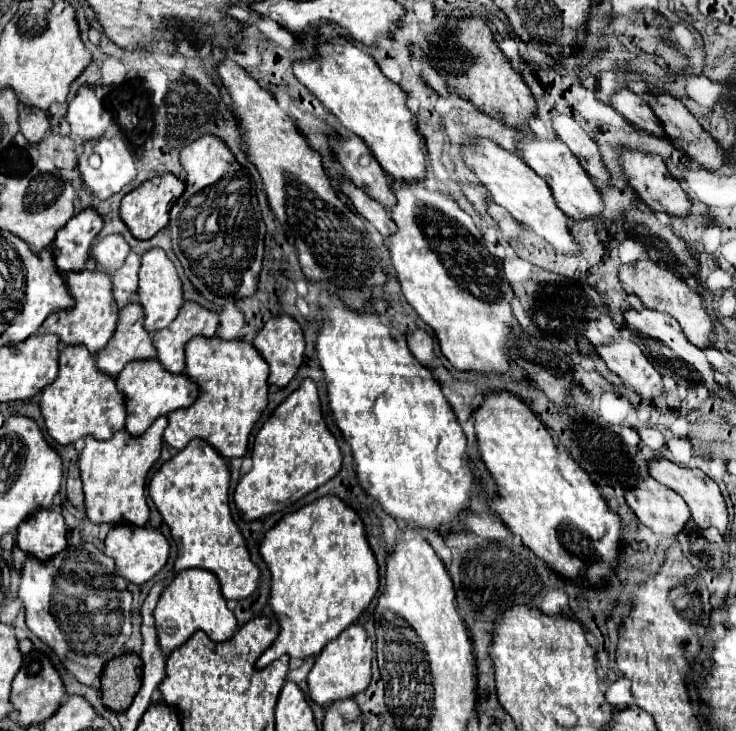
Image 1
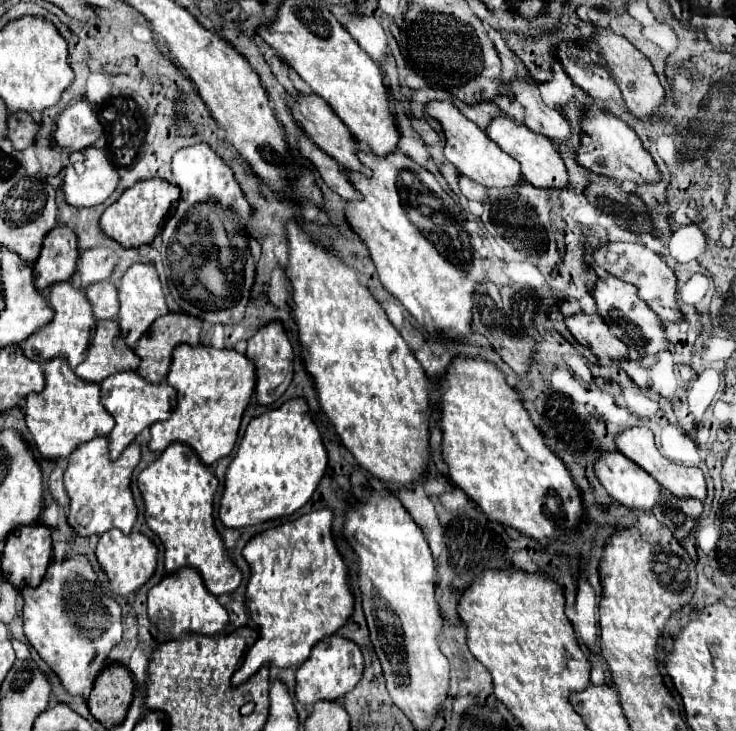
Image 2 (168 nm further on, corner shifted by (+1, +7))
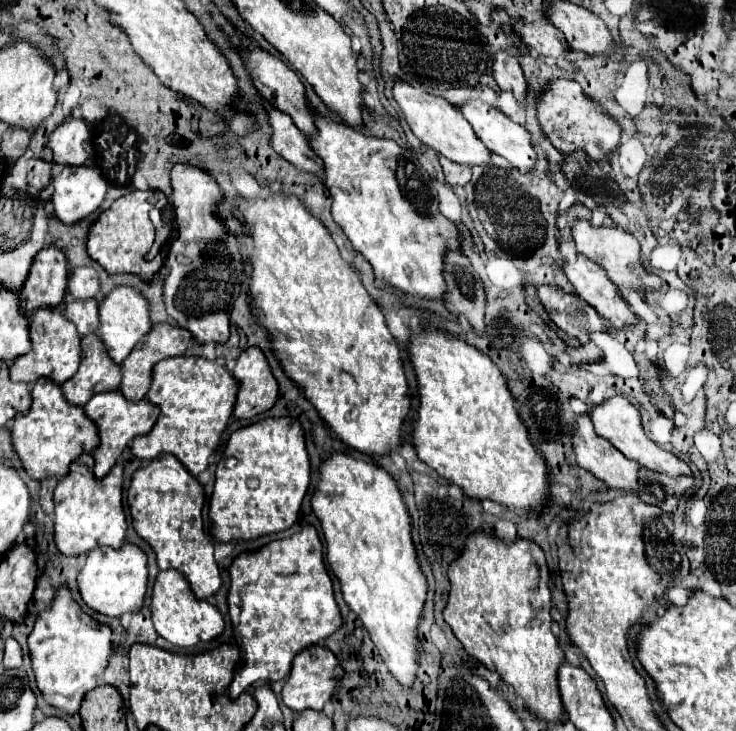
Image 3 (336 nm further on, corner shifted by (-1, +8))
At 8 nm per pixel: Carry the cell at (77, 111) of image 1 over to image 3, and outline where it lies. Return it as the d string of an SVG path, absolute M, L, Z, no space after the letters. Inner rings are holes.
M67 118L49 138L53 162L61 166L83 166L93 152L91 128L83 118Z

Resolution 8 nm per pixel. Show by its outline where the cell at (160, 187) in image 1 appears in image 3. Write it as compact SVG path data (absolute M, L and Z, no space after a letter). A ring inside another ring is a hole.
M135 190L127 196L117 198L107 210L99 214L99 218L91 224L89 236L87 236L87 254L99 262L107 274L137 274L141 280L153 280L157 272L163 266L163 256L161 252L153 260L143 260L143 256L155 246L157 240L157 228L153 226L149 218L149 210L157 208L159 212L167 212L167 198L159 190ZM151 200L155 204L151 204Z

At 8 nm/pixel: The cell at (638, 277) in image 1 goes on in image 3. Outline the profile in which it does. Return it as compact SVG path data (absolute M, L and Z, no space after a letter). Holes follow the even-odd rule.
M575 220L573 226L571 226L571 236L573 236L573 242L577 246L577 252L587 256L589 260L597 262L601 268L605 268L607 276L619 284L619 286L627 286L631 290L659 290L661 288L661 278L659 276L653 276L653 274L647 274L639 262L639 242L635 240L635 236L627 234L625 230L621 228L597 228L597 226L591 226L587 220Z

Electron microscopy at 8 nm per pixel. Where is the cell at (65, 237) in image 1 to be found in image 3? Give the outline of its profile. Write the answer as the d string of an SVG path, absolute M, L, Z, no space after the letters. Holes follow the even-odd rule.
M57 246L43 248L33 260L23 290L19 292L19 308L31 314L39 308L59 306L67 290L67 276L65 254Z

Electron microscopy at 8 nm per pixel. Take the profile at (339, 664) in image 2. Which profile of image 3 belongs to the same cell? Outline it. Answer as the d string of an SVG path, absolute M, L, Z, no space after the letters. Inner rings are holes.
M309 646L303 652L299 652L293 658L291 664L291 672L289 678L281 690L281 698L283 704L287 708L291 708L293 712L303 712L303 710L323 710L325 702L331 700L335 686L339 684L343 676L343 668L339 666L337 658L333 656L331 650L323 648L323 646Z

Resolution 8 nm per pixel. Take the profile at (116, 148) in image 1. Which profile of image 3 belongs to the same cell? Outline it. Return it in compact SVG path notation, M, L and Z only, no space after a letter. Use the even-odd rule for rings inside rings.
M65 166L63 172L53 178L53 186L53 216L63 224L75 224L95 212L109 188L105 178L101 178L101 170L95 166L77 166L77 170Z

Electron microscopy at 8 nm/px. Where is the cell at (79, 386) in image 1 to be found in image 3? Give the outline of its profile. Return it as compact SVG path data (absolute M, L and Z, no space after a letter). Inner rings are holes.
M39 378L39 382L31 384L31 408L25 416L13 418L9 430L11 430L13 450L17 452L25 472L33 480L45 480L51 476L63 478L65 474L69 474L69 464L73 460L77 460L81 454L89 454L97 448L97 428L93 426L93 422L89 422L89 418L85 418L83 408L69 406L61 394L61 386L47 382L47 378Z

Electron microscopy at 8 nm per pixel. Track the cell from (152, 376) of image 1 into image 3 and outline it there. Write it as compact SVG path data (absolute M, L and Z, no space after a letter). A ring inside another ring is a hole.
M113 390L109 394L95 394L85 406L83 406L85 416L95 422L97 426L97 434L99 434L99 446L93 450L93 474L99 478L103 478L117 462L117 458L121 456L121 452L131 444L131 440L135 436L143 436L153 428L153 422L157 420L157 408L145 400L141 402L129 402L123 398L123 394L119 390Z

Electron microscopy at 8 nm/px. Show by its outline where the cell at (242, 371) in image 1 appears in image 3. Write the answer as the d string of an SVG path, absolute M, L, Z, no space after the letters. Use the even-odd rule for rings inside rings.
M173 356L153 366L153 380L145 400L159 408L159 418L149 434L131 442L131 454L139 460L153 460L167 452L175 454L189 474L197 476L209 466L209 456L217 450L221 434L233 414L237 382L217 360L197 356Z

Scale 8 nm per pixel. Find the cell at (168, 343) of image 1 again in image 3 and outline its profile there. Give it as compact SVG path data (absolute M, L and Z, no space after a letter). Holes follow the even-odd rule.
M167 322L163 324L155 324L151 326L149 334L145 334L145 338L141 338L137 342L137 346L131 350L131 354L121 362L121 372L123 372L123 378L121 378L121 384L119 384L119 390L121 394L131 400L131 402L139 402L145 398L147 390L149 390L149 382L151 382L151 370L153 366L163 360L163 358L169 358L169 356L181 356L187 346L191 344L191 334L185 332L183 328L179 326L171 326Z

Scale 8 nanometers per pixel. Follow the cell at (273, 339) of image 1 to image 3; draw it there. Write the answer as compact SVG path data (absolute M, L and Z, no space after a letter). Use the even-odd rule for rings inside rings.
M247 348L237 358L231 376L239 384L237 400L233 406L235 420L253 418L267 412L275 404L279 396L279 386L259 348Z

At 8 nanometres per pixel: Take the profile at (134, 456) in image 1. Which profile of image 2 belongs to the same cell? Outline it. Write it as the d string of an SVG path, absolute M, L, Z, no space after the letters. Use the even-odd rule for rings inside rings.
M101 435L99 439L91 439L81 443L69 455L69 467L65 471L65 487L71 497L71 509L67 521L79 535L103 535L109 529L121 529L123 533L131 533L133 523L137 519L137 505L131 491L131 477L135 467L141 461L141 445L133 441L117 461L111 461L109 453L109 437Z

